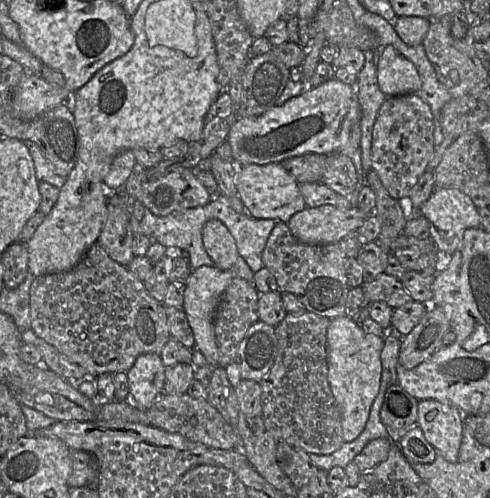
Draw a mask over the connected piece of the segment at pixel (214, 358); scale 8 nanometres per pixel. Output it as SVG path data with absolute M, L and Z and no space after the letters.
M201 266L192 270L185 283L183 310L195 338L194 349L200 351L211 366L217 366L219 349L214 331L214 314L217 304L234 277L232 270L220 270L216 266Z

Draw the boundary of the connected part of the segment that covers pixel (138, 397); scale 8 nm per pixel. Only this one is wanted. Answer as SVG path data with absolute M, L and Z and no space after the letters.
M146 353L138 356L126 375L130 398L141 410L149 409L164 392L165 366L158 354Z

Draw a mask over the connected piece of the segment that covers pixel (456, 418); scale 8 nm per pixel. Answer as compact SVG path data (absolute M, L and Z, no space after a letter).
M435 399L418 401L417 426L422 429L427 441L437 451L437 455L443 456L449 462L458 460L464 424L465 416L456 407Z

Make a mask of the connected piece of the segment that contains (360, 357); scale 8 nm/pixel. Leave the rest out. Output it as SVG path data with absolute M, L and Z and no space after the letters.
M347 315L331 319L327 329L328 381L341 413L345 442L355 440L365 429L381 383L383 347L383 337L365 332Z

